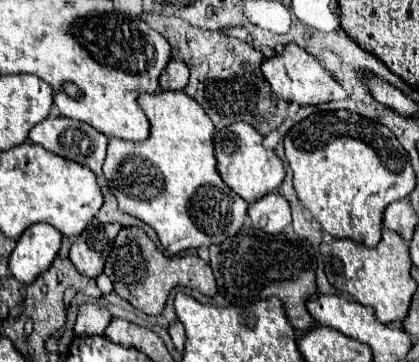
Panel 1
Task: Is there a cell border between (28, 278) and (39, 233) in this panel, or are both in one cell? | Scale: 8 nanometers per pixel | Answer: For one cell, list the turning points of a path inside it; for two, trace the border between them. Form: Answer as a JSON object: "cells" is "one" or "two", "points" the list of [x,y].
{"cells":"one","points":[[34,261],[34,255]]}

